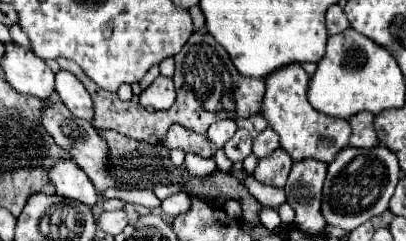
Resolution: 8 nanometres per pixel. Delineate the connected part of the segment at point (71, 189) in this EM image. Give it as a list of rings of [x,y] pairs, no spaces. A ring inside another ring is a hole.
[[[55,160],[53,166],[47,170],[47,176],[59,196],[79,200],[87,206],[93,206],[97,202],[95,186],[73,160]]]

